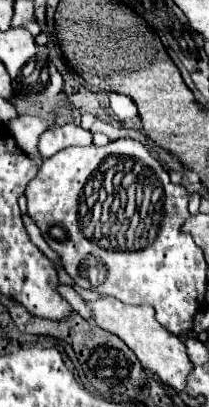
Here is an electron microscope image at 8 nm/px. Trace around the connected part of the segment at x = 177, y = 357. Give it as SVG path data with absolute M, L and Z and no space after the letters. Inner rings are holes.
M102 297L90 305L94 309L96 325L110 331L112 335L118 335L134 351L134 355L138 357L142 367L154 371L166 385L174 387L176 391L186 389L186 377L192 371L192 363L190 363L190 357L186 355L184 339L170 335L170 331L166 331L156 321L152 307L148 307L148 305L138 305L138 307L126 305L114 297Z

